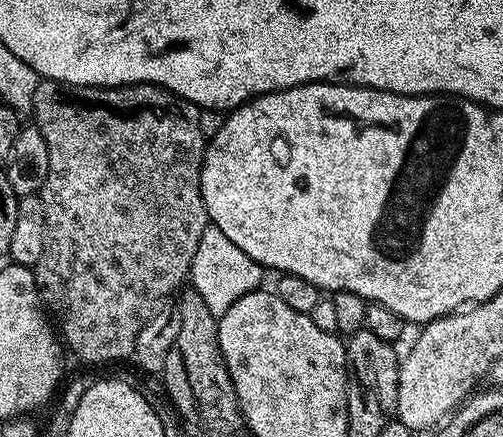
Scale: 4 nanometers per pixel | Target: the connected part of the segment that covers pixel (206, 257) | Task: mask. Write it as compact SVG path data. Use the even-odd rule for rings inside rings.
M212 226L203 230L203 238L199 238L199 250L195 250L193 259L191 286L201 295L203 302L207 302L211 314L220 318L228 308L235 306L235 302L239 302L239 298L258 291L262 287L261 275L261 265L247 258L247 254L243 254L243 250L239 250L239 246L235 246L235 242L223 234L223 230Z

